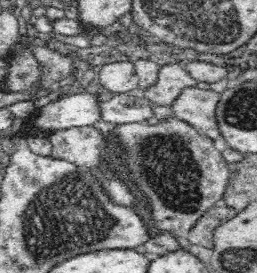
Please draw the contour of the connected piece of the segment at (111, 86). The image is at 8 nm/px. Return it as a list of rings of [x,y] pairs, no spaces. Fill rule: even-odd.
[[[111,62],[99,70],[99,85],[105,94],[126,93],[138,87],[140,78],[131,62]]]

